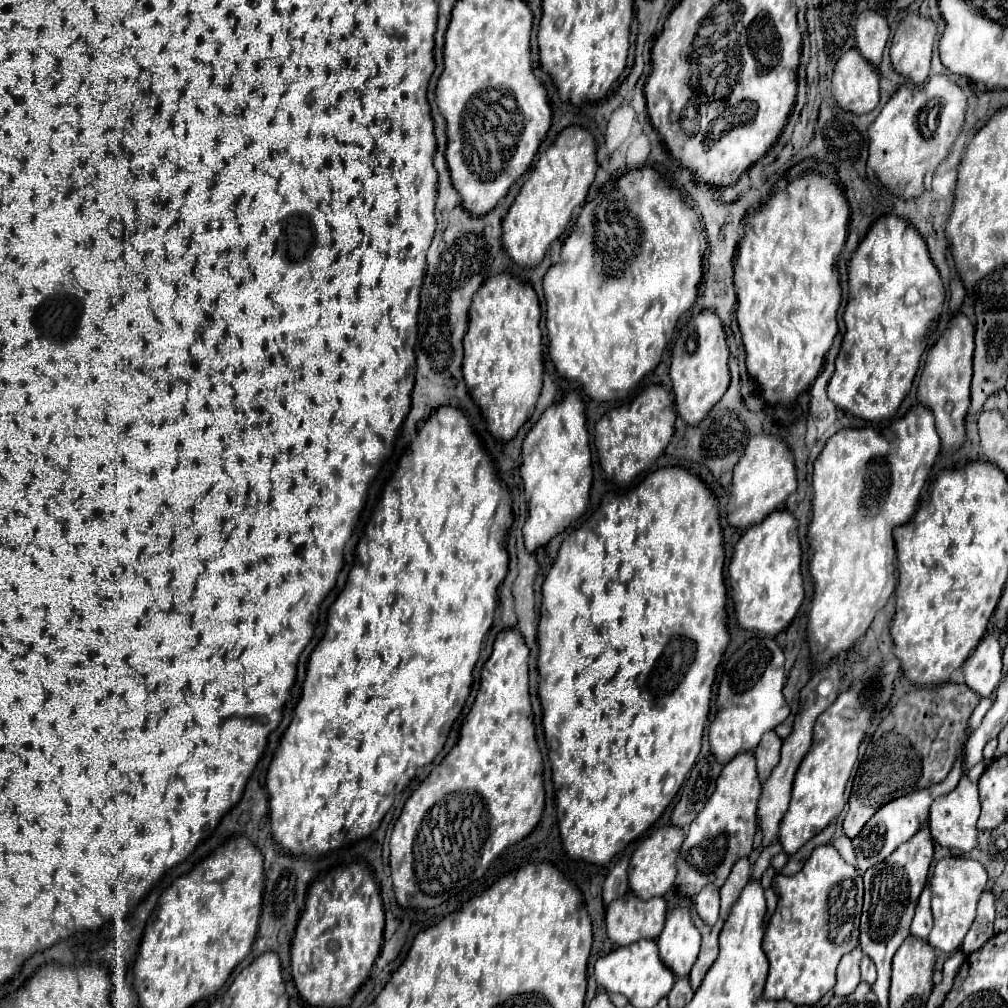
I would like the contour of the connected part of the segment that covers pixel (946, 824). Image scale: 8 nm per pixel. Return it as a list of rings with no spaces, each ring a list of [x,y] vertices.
[[[962,777],[954,791],[950,791],[946,797],[938,797],[934,805],[930,807],[930,833],[936,843],[942,847],[968,853],[978,843],[978,827],[976,821],[980,817],[980,801],[978,801],[978,787],[968,781],[968,777]]]

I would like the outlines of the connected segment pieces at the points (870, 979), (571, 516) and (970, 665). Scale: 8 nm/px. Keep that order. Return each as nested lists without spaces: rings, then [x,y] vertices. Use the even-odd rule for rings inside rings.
[[[862,957],[860,975],[862,975],[862,981],[866,981],[866,983],[870,983],[870,985],[876,981],[876,967],[874,967],[874,963],[872,963],[868,957]]]
[[[570,391],[562,401],[552,403],[528,431],[522,443],[522,467],[528,519],[524,525],[524,545],[528,551],[536,551],[546,545],[554,535],[564,531],[574,519],[578,519],[588,505],[588,493],[592,483],[590,443],[586,431],[584,403],[576,391]]]
[[[988,633],[988,637],[980,641],[974,653],[966,659],[962,673],[964,683],[978,695],[986,697],[994,691],[1002,673],[1002,647],[994,633]]]

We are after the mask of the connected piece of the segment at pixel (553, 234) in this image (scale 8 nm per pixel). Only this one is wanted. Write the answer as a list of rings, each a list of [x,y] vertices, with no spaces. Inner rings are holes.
[[[578,125],[566,127],[554,139],[550,149],[540,155],[534,171],[522,185],[502,223],[502,241],[514,263],[518,263],[520,267],[536,267],[544,259],[550,243],[558,239],[572,221],[574,207],[584,203],[586,193],[596,177],[596,169],[598,163],[594,135]]]

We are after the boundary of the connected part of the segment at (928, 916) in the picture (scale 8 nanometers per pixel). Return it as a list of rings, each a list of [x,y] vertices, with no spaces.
[[[930,883],[924,887],[922,895],[920,895],[920,901],[916,905],[916,915],[912,919],[912,927],[910,927],[910,933],[920,937],[920,939],[926,939],[930,929],[932,929],[932,909],[930,909]]]

